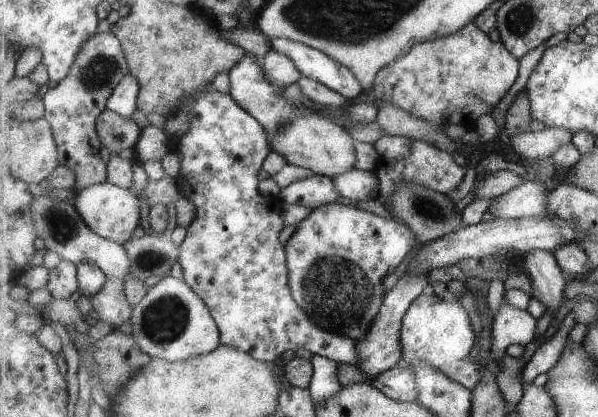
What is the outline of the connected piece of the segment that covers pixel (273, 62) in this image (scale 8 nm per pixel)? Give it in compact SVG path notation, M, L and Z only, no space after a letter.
M271 49L262 59L266 77L274 84L285 88L303 76L296 62L289 55Z

